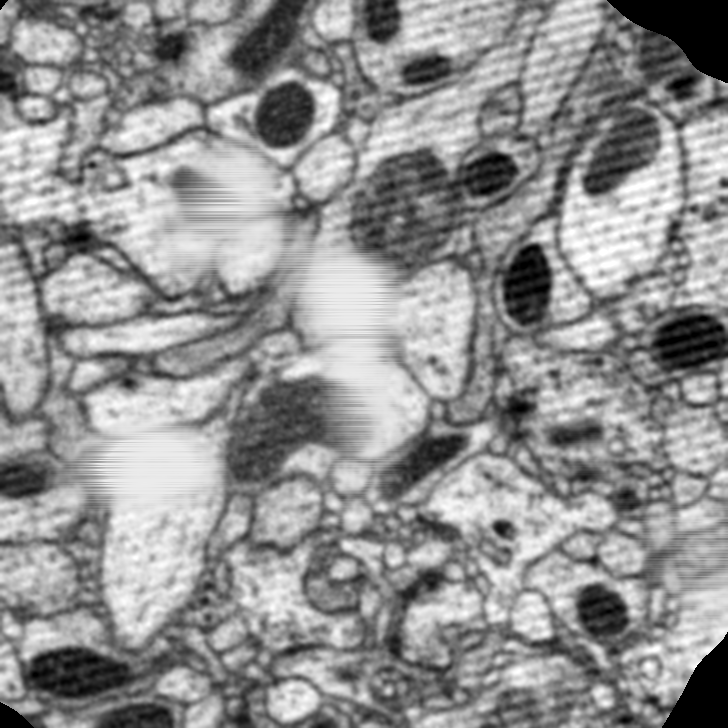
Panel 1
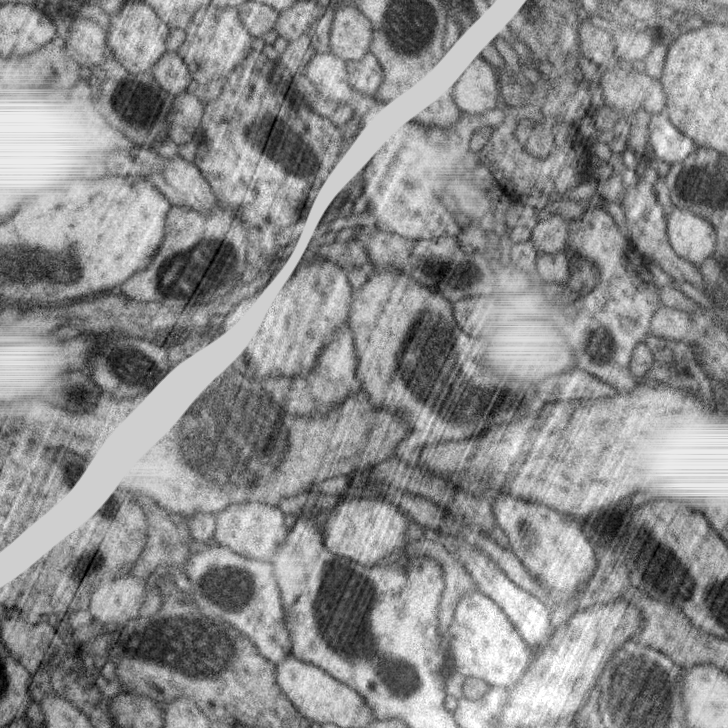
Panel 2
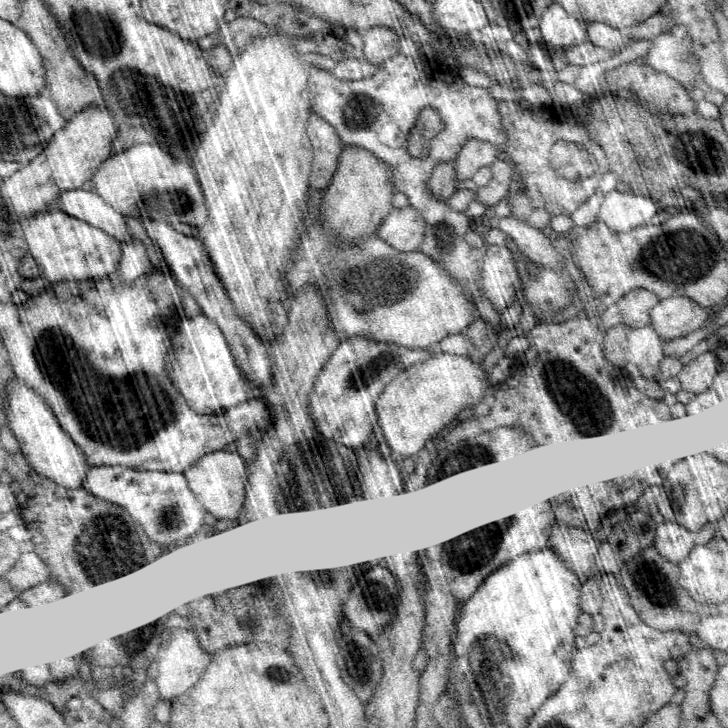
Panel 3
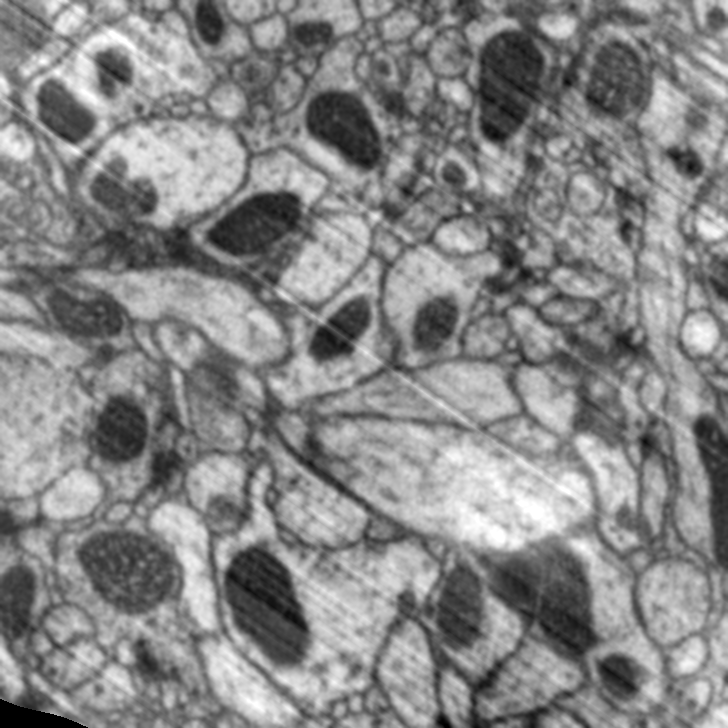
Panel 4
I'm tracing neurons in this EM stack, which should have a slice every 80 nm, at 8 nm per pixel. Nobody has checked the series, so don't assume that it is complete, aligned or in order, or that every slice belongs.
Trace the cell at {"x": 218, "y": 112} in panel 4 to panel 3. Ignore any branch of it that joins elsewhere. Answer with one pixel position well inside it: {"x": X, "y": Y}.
{"x": 579, "y": 550}

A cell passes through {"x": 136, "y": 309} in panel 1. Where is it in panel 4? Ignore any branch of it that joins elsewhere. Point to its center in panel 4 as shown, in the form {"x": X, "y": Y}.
{"x": 407, "y": 670}

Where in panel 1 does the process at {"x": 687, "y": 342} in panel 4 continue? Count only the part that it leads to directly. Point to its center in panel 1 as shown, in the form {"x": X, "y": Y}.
{"x": 287, "y": 701}

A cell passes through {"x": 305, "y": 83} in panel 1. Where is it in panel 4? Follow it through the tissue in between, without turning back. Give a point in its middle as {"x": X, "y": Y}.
{"x": 187, "y": 533}

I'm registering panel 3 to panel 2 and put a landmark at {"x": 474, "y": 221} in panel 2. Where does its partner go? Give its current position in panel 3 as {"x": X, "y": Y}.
{"x": 498, "y": 227}

